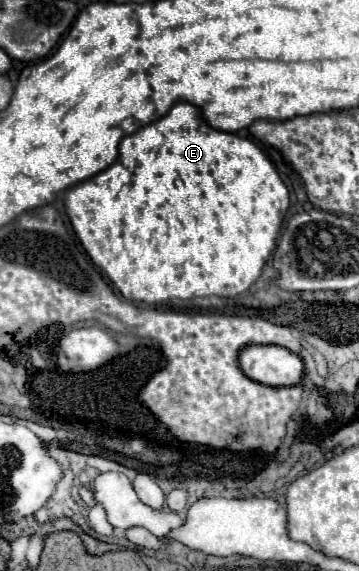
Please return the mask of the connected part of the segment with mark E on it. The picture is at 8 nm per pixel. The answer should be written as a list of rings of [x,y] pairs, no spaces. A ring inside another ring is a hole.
[[[180,102],[180,104],[172,106],[172,110],[166,116],[162,116],[160,120],[136,130],[134,134],[124,136],[124,140],[118,146],[118,160],[110,168],[106,168],[104,172],[94,176],[92,180],[80,182],[74,188],[70,188],[66,192],[64,204],[66,204],[66,212],[70,216],[72,228],[78,234],[88,256],[92,258],[92,262],[98,268],[102,268],[108,274],[108,278],[122,292],[122,296],[126,300],[134,300],[134,302],[158,304],[158,302],[176,300],[176,298],[178,300],[204,298],[204,296],[230,298],[230,296],[236,296],[236,294],[248,290],[256,282],[256,278],[262,274],[266,260],[270,258],[270,254],[276,248],[276,238],[278,238],[282,220],[288,212],[290,198],[288,198],[288,188],[284,186],[276,168],[272,166],[272,162],[268,160],[268,156],[258,143],[251,138],[244,138],[238,134],[220,132],[220,130],[210,128],[204,122],[204,118],[200,116],[200,110],[196,106]]]

